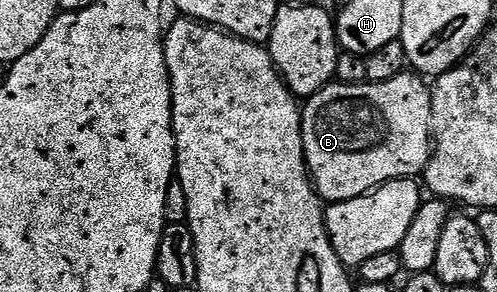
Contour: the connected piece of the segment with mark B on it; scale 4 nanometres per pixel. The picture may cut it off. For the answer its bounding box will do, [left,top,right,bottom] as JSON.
[302,72,432,204]

